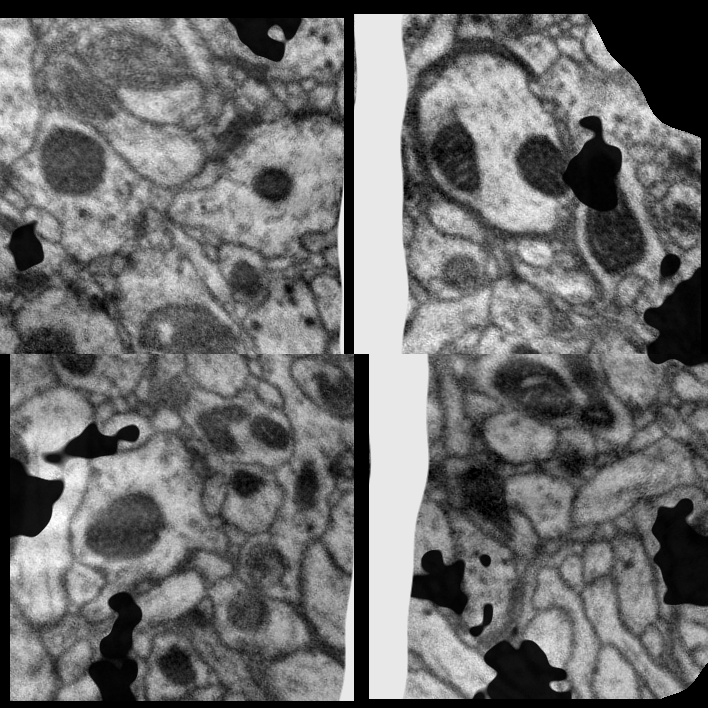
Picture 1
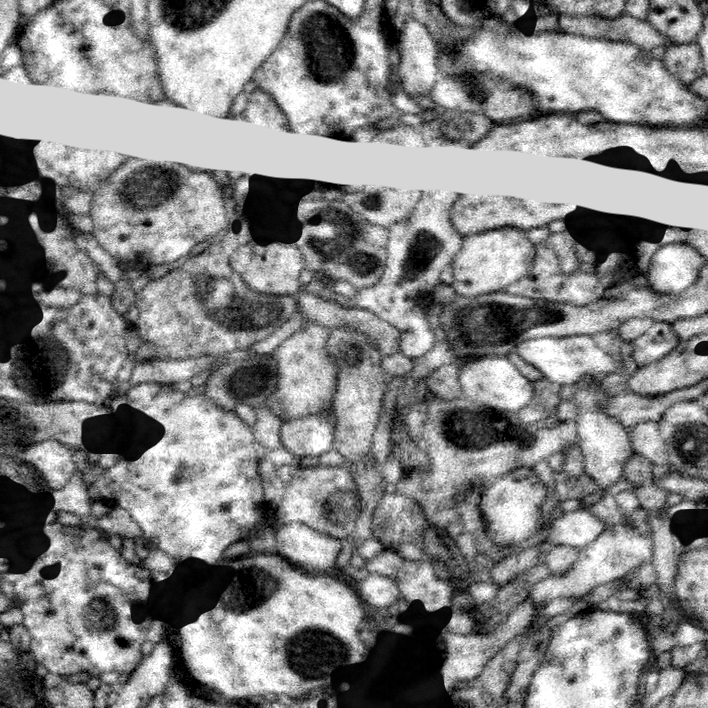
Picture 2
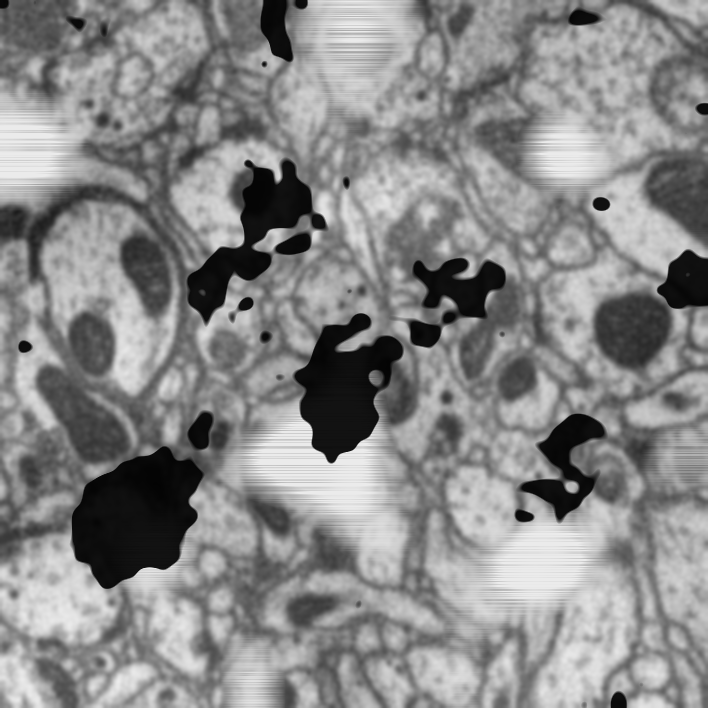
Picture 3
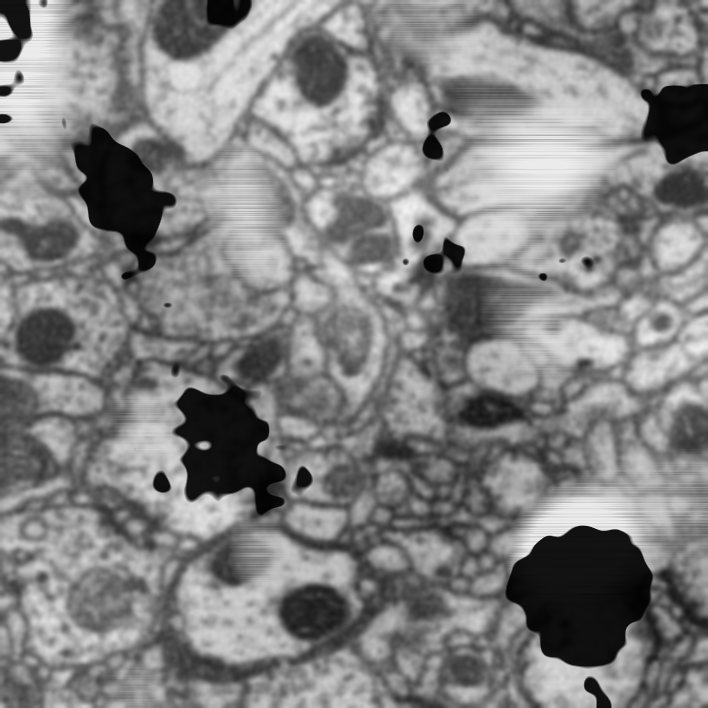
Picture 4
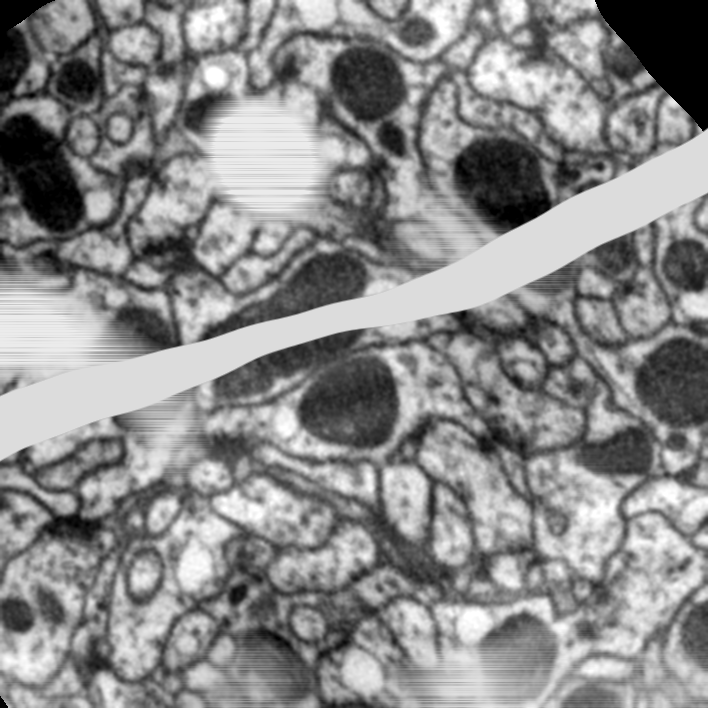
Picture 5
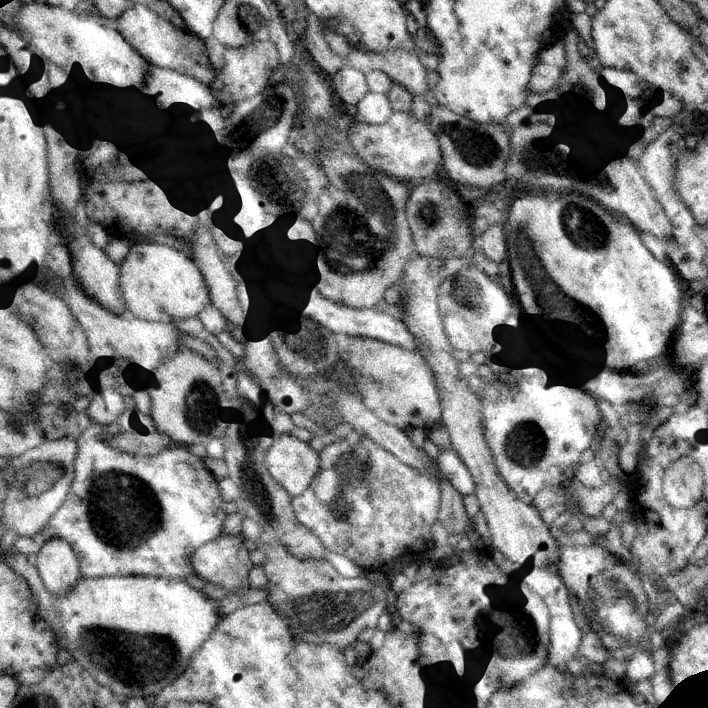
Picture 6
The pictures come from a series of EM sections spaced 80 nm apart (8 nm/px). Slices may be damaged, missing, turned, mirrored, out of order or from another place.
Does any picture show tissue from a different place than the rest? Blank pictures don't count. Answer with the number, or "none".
5

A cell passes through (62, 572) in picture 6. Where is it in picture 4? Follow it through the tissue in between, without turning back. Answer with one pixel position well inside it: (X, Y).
(347, 25)

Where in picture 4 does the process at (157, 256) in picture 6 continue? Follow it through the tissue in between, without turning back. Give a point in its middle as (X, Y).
(491, 239)

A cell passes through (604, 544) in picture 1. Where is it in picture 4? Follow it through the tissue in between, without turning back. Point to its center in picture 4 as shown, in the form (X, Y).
(659, 327)

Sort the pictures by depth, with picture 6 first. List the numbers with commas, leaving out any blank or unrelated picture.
6, 3, 1, 2, 4

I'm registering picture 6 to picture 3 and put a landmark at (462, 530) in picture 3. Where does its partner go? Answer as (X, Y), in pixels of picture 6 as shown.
(173, 254)

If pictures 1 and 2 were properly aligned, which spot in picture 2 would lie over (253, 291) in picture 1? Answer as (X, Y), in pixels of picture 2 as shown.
(254, 382)

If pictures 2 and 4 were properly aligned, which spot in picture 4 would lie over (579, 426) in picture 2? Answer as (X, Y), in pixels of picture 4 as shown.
(581, 413)

